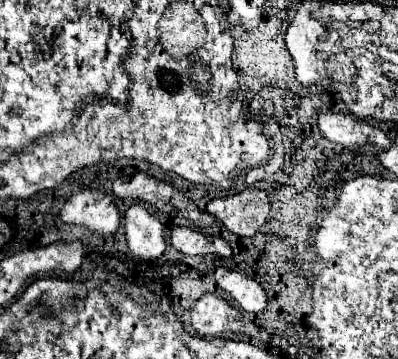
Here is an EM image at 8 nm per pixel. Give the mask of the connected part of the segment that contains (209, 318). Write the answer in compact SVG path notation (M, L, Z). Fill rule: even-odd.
M206 293L200 297L192 309L192 327L202 337L222 337L234 335L246 325L246 315L238 307L230 305L216 293Z

